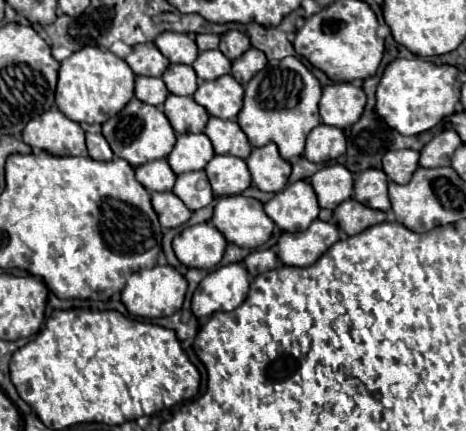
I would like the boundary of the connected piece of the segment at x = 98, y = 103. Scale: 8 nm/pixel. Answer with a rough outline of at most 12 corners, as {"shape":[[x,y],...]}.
{"shape":[[102,47],[60,63],[56,105],[104,123],[134,97],[128,63]]}

